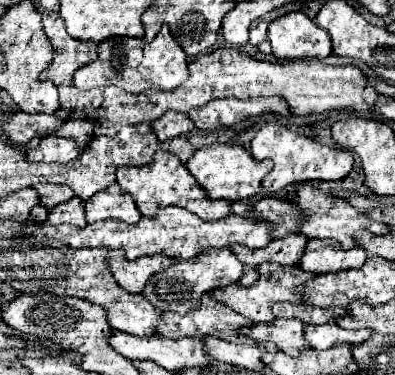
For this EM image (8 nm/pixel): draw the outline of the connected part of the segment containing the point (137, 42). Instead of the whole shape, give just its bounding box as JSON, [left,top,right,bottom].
[73,25,189,93]

